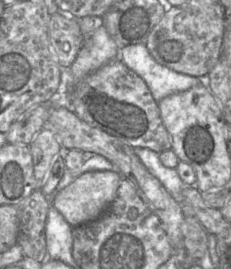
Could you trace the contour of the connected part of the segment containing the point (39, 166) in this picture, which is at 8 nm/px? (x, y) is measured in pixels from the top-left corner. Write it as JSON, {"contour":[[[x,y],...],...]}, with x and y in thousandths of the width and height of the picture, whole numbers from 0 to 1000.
{"contour":[[[195,468],[126,535],[143,595],[147,706],[177,706],[234,591],[268,565],[247,506]]]}

